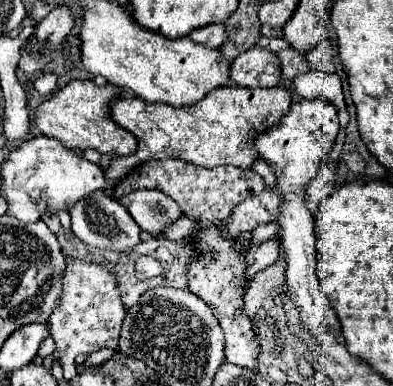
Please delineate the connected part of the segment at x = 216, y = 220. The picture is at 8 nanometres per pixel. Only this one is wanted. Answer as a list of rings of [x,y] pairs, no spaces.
[[[164,158],[164,160],[150,160],[138,164],[132,172],[128,172],[122,182],[118,182],[114,190],[114,198],[120,200],[122,196],[140,190],[140,188],[156,188],[174,198],[180,206],[182,216],[192,218],[198,222],[194,236],[188,236],[188,244],[194,244],[196,250],[194,262],[190,262],[188,290],[200,296],[218,318],[224,334],[226,334],[226,362],[238,364],[250,370],[258,368],[258,354],[260,344],[254,334],[252,320],[244,314],[244,294],[246,294],[246,258],[242,248],[242,238],[232,238],[224,232],[224,224],[230,220],[234,206],[244,202],[246,198],[260,194],[264,190],[264,180],[254,170],[242,170],[234,166],[218,166],[218,168],[200,168],[196,164],[178,160],[178,158]]]

